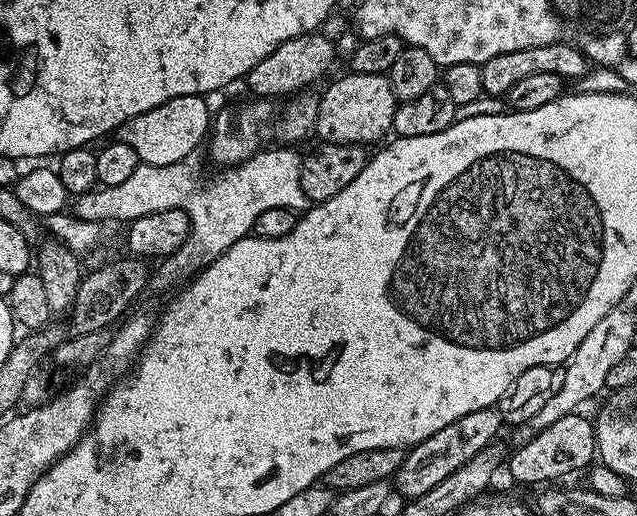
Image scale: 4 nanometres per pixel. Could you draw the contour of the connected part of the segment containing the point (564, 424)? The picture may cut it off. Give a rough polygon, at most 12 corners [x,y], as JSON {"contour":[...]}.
{"contour":[[570,413],[509,455],[526,486],[596,458],[596,426]]}

